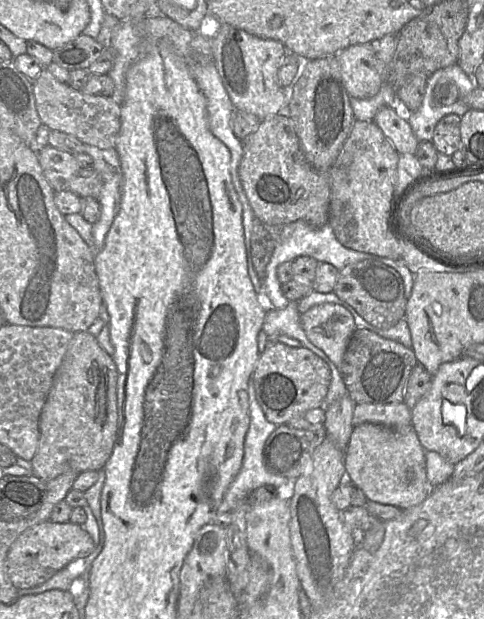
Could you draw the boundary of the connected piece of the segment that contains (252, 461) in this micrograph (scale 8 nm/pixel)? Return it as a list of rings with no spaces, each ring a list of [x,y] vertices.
[[[251,378],[248,382],[248,396],[249,396],[249,415],[250,423],[247,430],[244,442],[244,457],[239,473],[229,485],[225,497],[224,504],[219,505],[218,514],[223,514],[228,511],[233,511],[239,504],[247,502],[249,494],[256,488],[264,485],[272,485],[277,489],[277,496],[290,500],[293,495],[293,481],[286,477],[274,475],[268,472],[263,464],[263,451],[265,442],[271,433],[277,427],[276,424],[268,421],[257,401],[254,380]]]

